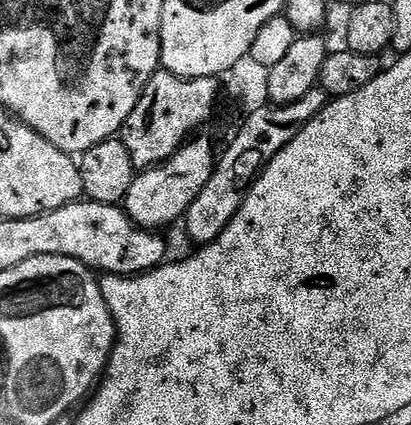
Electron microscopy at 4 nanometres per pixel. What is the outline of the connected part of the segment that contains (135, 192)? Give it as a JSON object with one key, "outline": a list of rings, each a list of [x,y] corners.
{"outline":[[[196,140],[178,149],[169,160],[163,164],[141,171],[136,181],[130,186],[122,207],[138,228],[149,230],[164,230],[167,224],[183,221],[192,203],[210,182],[212,172],[216,169],[218,152],[212,149],[208,140]]]}

